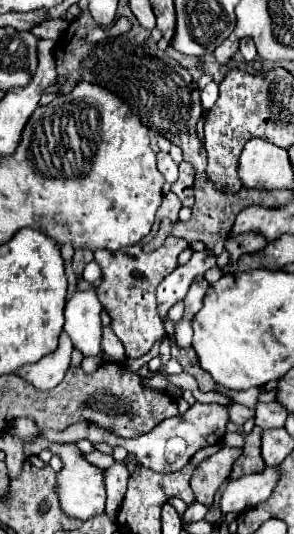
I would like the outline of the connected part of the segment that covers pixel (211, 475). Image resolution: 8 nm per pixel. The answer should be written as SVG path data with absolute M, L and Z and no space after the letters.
M222 446L214 456L206 458L192 474L190 478L190 488L196 496L196 502L210 506L214 500L216 490L220 488L220 484L226 482L232 464L236 462L236 458L240 456L240 448L228 448Z

